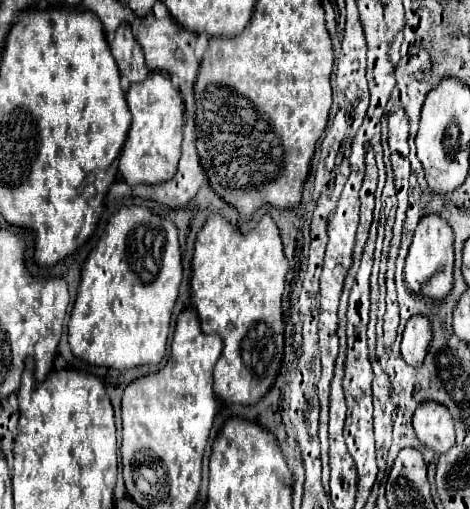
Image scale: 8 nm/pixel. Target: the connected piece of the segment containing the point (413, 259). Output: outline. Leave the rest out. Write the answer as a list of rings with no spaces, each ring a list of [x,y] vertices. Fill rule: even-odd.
[[[437,214],[423,216],[415,228],[413,242],[405,260],[405,284],[427,298],[445,298],[453,286],[453,230],[445,218]]]

